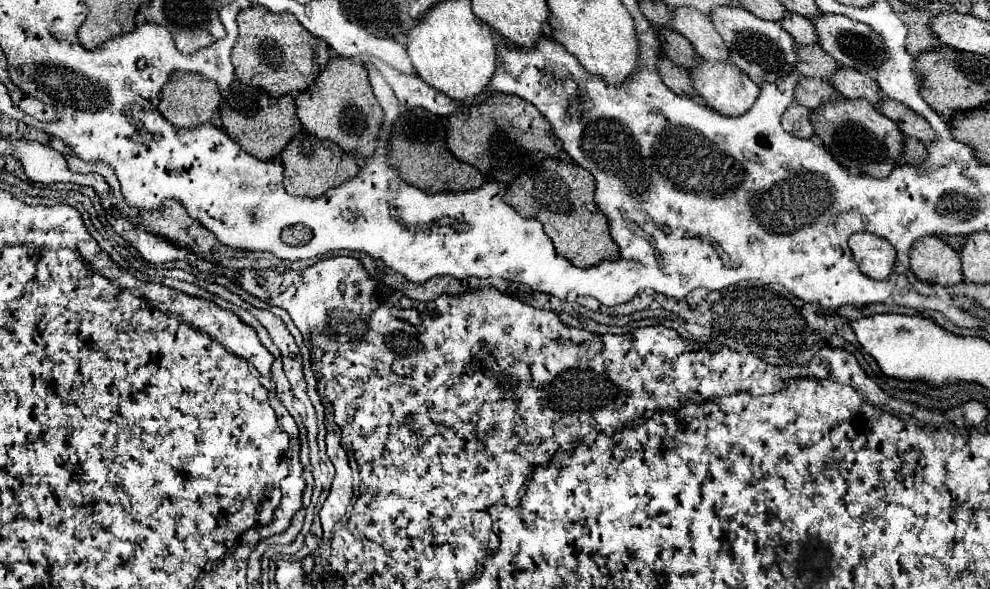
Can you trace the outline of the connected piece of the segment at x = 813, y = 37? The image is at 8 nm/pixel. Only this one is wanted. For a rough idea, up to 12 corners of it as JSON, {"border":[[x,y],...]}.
{"border":[[785,12],[781,28],[797,44],[815,44],[811,20]]}

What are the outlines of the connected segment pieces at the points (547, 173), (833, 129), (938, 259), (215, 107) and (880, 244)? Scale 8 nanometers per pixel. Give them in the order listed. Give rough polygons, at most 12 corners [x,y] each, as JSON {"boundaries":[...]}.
{"boundaries":[[[543,158],[505,202],[579,268],[619,256],[585,168]],[[867,100],[811,112],[823,146],[851,172],[885,178],[897,124]],[[937,236],[909,252],[913,274],[949,286],[963,280],[959,254]],[[175,72],[159,112],[175,126],[211,122],[219,88],[197,72]],[[869,232],[849,238],[855,262],[873,280],[895,266],[895,248]]]}

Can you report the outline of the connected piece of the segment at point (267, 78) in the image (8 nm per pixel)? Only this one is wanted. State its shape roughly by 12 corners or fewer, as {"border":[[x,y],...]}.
{"border":[[287,12],[237,14],[231,62],[241,82],[293,98],[329,46]]}

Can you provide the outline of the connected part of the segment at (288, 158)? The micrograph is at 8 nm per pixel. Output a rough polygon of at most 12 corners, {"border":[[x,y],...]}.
{"border":[[307,130],[281,152],[285,190],[321,196],[353,178],[355,156]]}

